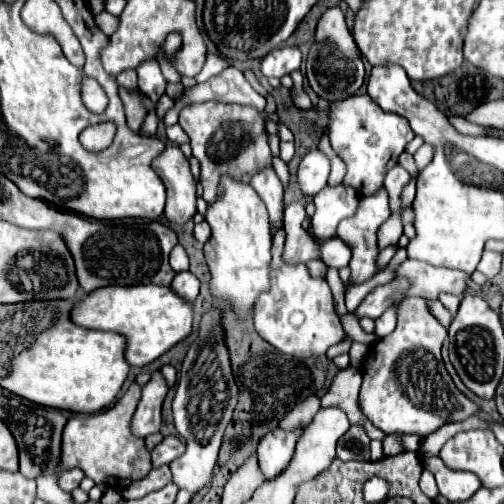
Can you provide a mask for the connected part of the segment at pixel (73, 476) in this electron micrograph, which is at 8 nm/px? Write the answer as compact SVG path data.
M73 468L73 470L67 470L67 472L63 472L61 476L59 476L59 486L65 490L65 492L71 492L73 488L77 488L79 486L79 482L83 480L83 472L81 470L77 470L77 468Z

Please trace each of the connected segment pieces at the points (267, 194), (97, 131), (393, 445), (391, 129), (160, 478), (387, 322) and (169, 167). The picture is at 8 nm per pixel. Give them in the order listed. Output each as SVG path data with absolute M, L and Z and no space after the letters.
M263 168L253 174L251 186L257 190L261 200L265 202L269 216L271 216L271 226L273 230L283 226L283 186L279 176L275 174L273 168Z
M95 124L95 126L89 126L81 132L79 140L83 144L83 148L89 152L101 152L105 148L111 146L113 142L113 136L115 136L115 124Z
M389 434L385 440L383 440L383 452L385 452L385 456L387 454L393 454L395 450L397 452L401 452L401 436L399 434Z
M367 94L349 96L343 104L331 104L329 108L329 138L337 156L347 164L347 176L343 184L353 186L359 196L377 192L383 186L385 172L393 168L405 150L407 142L415 136L409 122L403 116L393 116L375 104Z
M161 466L161 468L153 468L145 478L133 482L125 492L123 492L123 498L125 500L131 500L131 498L141 498L153 490L159 490L163 486L167 486L171 482L171 472L169 472L169 466Z
M397 306L389 308L383 316L375 320L376 328L374 333L379 338L383 338L383 336L387 336L387 334L391 334L395 330L395 324L397 324Z
M165 146L161 156L153 160L153 170L167 188L165 218L185 224L195 212L195 184L189 172L189 162L179 146Z

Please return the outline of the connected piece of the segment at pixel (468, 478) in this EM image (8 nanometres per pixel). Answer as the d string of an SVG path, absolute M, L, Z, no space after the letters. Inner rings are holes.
M439 456L425 458L423 466L433 472L439 492L451 502L465 502L481 488L481 482L477 480L477 476L473 476L471 472L449 470Z

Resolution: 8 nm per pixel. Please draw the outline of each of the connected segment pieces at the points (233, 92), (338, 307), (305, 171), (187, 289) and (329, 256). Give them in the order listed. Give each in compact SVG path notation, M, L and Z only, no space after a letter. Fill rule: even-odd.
M230 66L203 84L185 88L185 100L177 100L173 108L167 110L165 126L173 126L177 122L177 114L185 106L197 104L197 102L209 102L209 100L253 106L259 112L265 112L267 106L266 99L251 88L243 73L236 67Z
M328 268L326 280L333 293L336 313L341 318L343 314L348 313L348 310L345 305L345 286L339 277L338 270L335 268Z
M311 150L299 164L297 170L297 182L303 194L307 196L315 196L329 178L329 158L319 152L319 150Z
M179 272L175 278L173 278L173 284L171 284L173 290L179 292L179 296L187 302L193 302L199 294L199 280L191 274L191 272Z
M331 238L327 242L321 242L321 256L327 266L343 268L351 260L351 248L341 238Z

